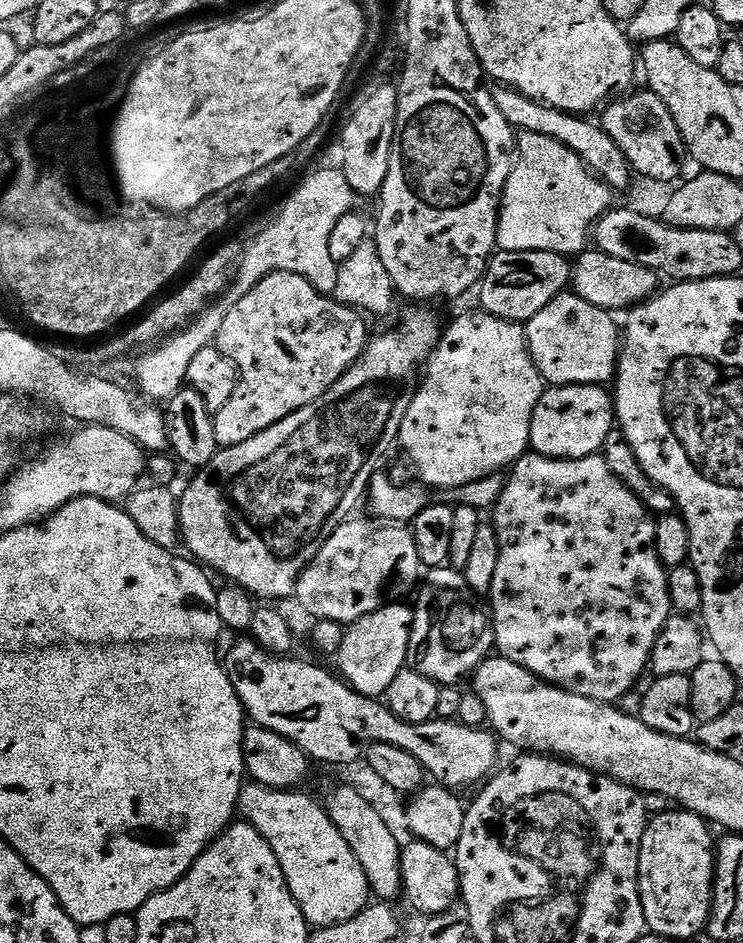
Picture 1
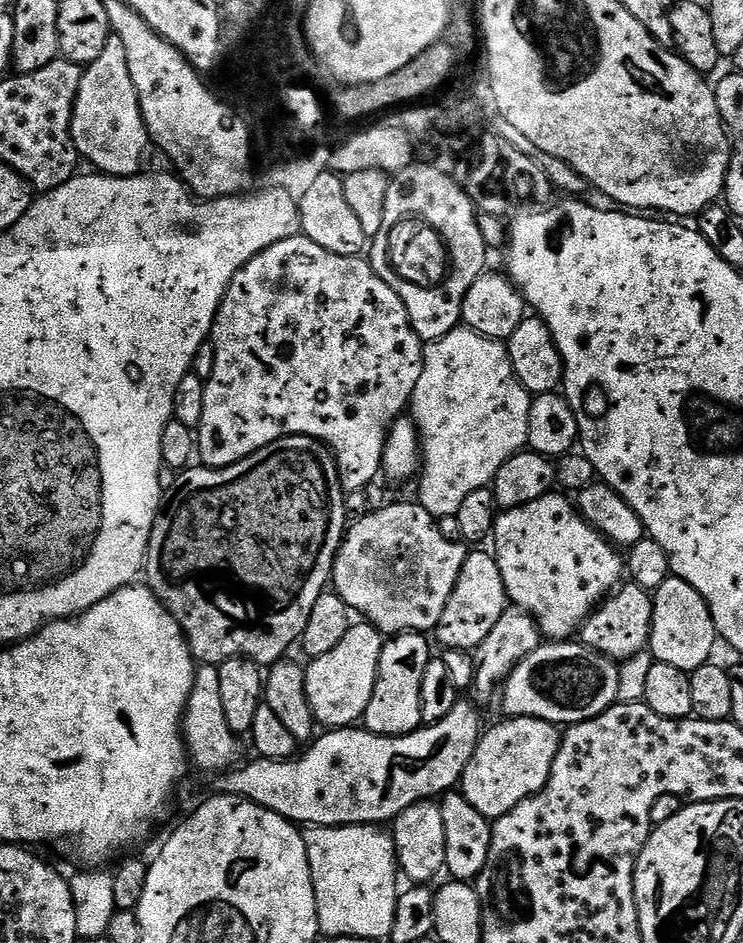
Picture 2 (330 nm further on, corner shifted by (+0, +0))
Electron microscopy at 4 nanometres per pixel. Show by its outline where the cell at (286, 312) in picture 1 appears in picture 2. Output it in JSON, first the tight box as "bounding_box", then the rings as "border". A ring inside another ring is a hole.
{"bounding_box":[198,234,425,493],"border":[[[303,234],[291,236],[282,242],[274,242],[274,246],[262,250],[262,254],[246,262],[246,266],[242,266],[234,274],[220,303],[216,320],[212,323],[210,343],[214,346],[216,357],[214,370],[204,386],[206,402],[202,402],[202,422],[198,429],[198,460],[203,467],[225,468],[278,442],[284,436],[309,436],[332,449],[345,493],[360,492],[376,475],[381,475],[388,432],[393,424],[405,415],[412,402],[414,386],[418,386],[418,378],[422,378],[425,341],[412,329],[406,306],[402,306],[402,298],[398,298],[398,294],[394,294],[394,290],[390,290],[390,286],[386,286],[386,282],[382,282],[378,274],[374,274],[367,259],[360,256],[330,254],[330,250],[322,250],[318,242]]]}

